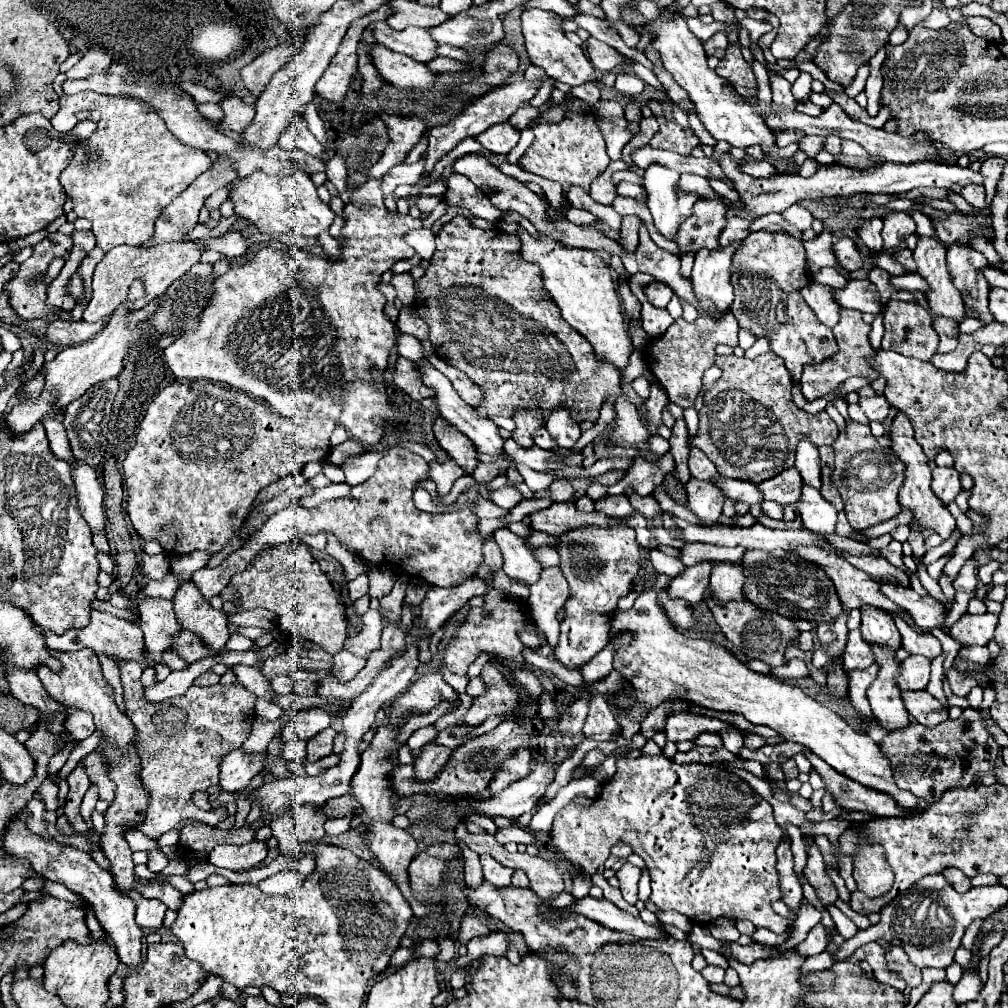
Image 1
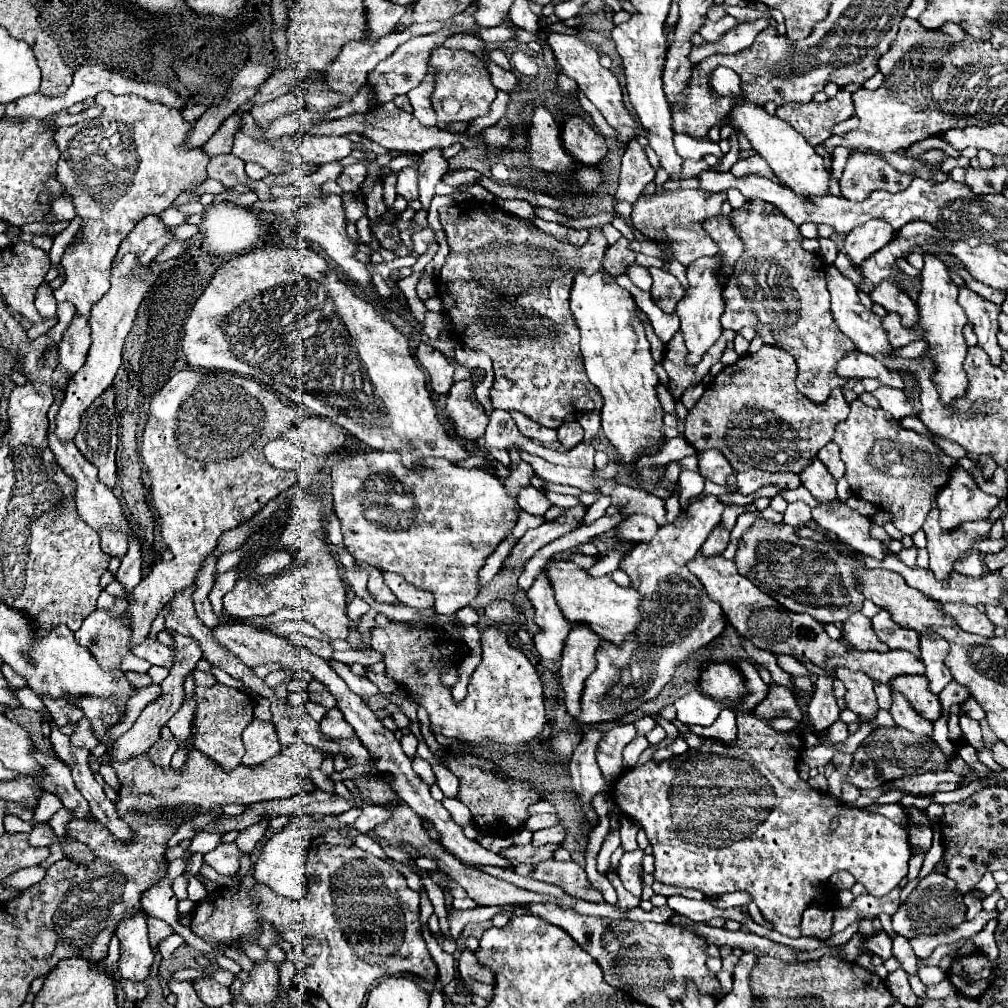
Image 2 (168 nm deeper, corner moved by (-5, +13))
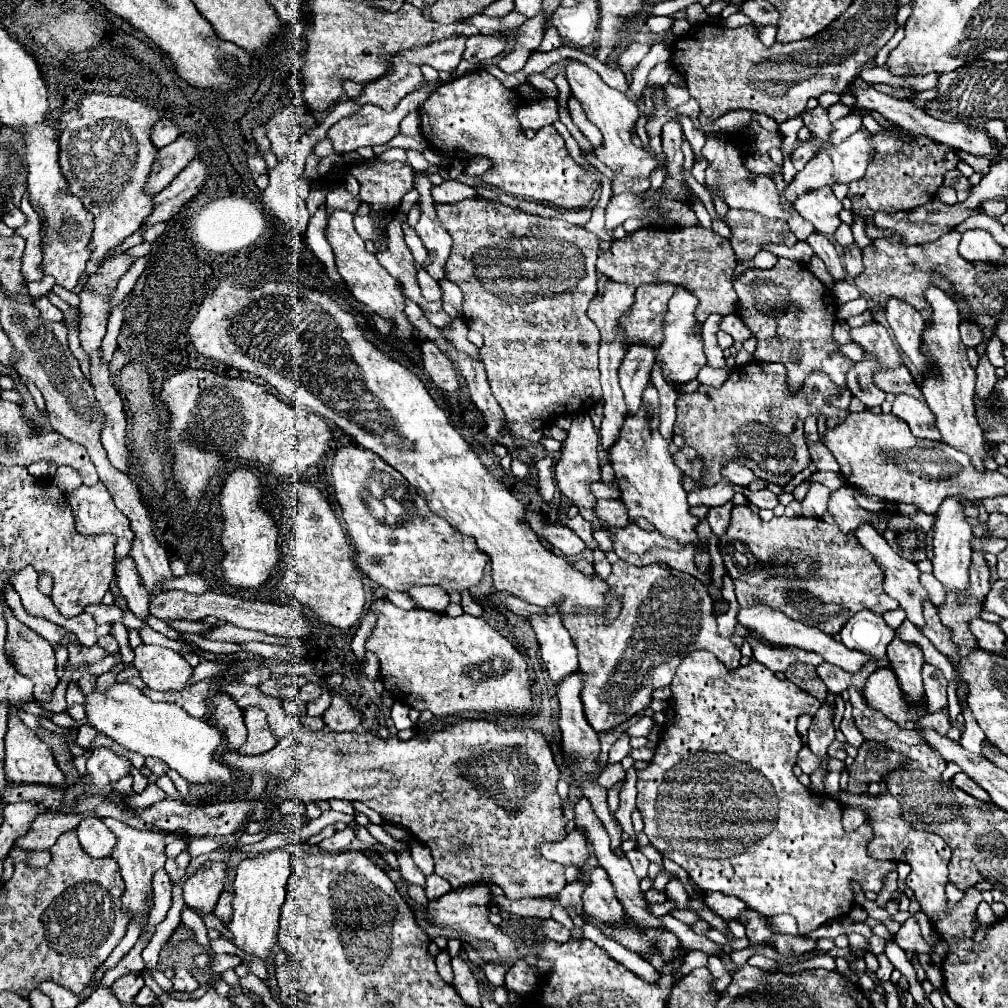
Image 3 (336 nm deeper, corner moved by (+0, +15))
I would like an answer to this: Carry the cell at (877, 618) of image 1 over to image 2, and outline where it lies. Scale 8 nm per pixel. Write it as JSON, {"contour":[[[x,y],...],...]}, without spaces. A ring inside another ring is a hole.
{"contour":[[[879,611],[873,617],[873,629],[879,635],[879,639],[883,643],[887,643],[891,649],[905,649],[913,655],[921,655],[919,653],[919,633],[911,631],[911,629],[903,629],[897,623],[893,623],[891,615],[887,611]]]}

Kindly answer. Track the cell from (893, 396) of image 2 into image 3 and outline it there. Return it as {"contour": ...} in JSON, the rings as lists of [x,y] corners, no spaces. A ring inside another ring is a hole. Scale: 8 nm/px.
{"contour":[[[896,395],[892,413],[900,419],[904,419],[910,425],[910,431],[916,437],[926,437],[926,439],[940,439],[940,433],[936,431],[934,417],[926,401],[914,399],[910,395]]]}

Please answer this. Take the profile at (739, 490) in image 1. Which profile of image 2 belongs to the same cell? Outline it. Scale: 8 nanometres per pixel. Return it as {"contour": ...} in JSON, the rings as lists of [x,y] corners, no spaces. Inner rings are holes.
{"contour":[[[705,449],[703,453],[697,455],[697,459],[699,459],[701,477],[709,479],[717,485],[725,485],[727,475],[733,473],[733,467],[729,465],[729,461],[717,449]]]}

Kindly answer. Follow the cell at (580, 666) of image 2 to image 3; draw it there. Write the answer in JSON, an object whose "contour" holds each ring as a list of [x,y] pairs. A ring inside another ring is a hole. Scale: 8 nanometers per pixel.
{"contour":[[[574,671],[570,675],[564,677],[564,681],[558,683],[558,699],[560,699],[560,731],[562,731],[562,749],[566,749],[566,753],[572,755],[572,761],[576,763],[576,771],[574,771],[574,779],[582,785],[584,789],[584,797],[590,799],[592,803],[592,809],[596,811],[598,819],[604,823],[608,835],[612,837],[612,849],[616,851],[616,847],[620,845],[620,833],[622,833],[622,827],[618,825],[618,821],[610,815],[608,811],[608,805],[606,805],[606,793],[608,789],[604,787],[598,787],[594,785],[596,777],[598,777],[598,767],[596,767],[596,757],[600,753],[600,743],[598,743],[598,733],[590,727],[586,715],[584,715],[584,709],[582,709],[582,699],[580,699],[580,691],[584,687],[584,679],[582,679],[582,673],[580,671]]]}

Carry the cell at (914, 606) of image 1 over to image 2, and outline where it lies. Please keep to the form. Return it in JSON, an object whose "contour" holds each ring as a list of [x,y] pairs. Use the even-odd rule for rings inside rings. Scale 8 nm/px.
{"contour":[[[941,603],[941,611],[951,615],[957,625],[967,631],[967,633],[977,633],[977,635],[983,635],[987,639],[995,637],[993,629],[995,625],[987,619],[985,613],[981,613],[977,607],[973,605],[959,605],[959,603]]]}

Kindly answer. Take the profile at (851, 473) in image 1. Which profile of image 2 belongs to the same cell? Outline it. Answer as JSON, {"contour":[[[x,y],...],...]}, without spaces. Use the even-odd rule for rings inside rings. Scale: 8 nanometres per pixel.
{"contour":[[[859,399],[851,403],[849,417],[835,427],[833,443],[839,445],[847,467],[845,479],[851,485],[851,493],[879,509],[883,509],[885,501],[885,509],[893,513],[893,525],[903,535],[913,535],[921,529],[935,497],[949,481],[951,469],[959,465],[931,439],[901,427],[887,411],[873,409]]]}

